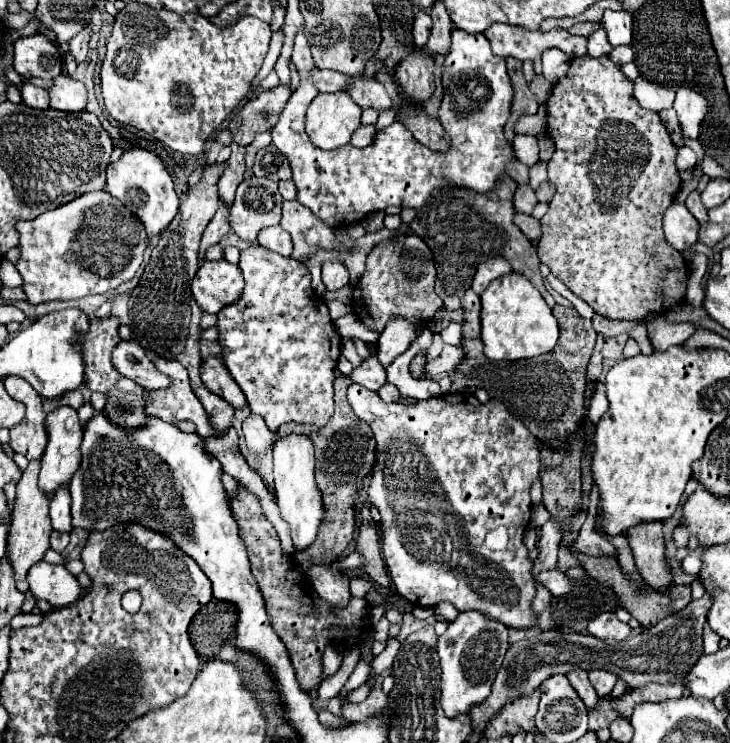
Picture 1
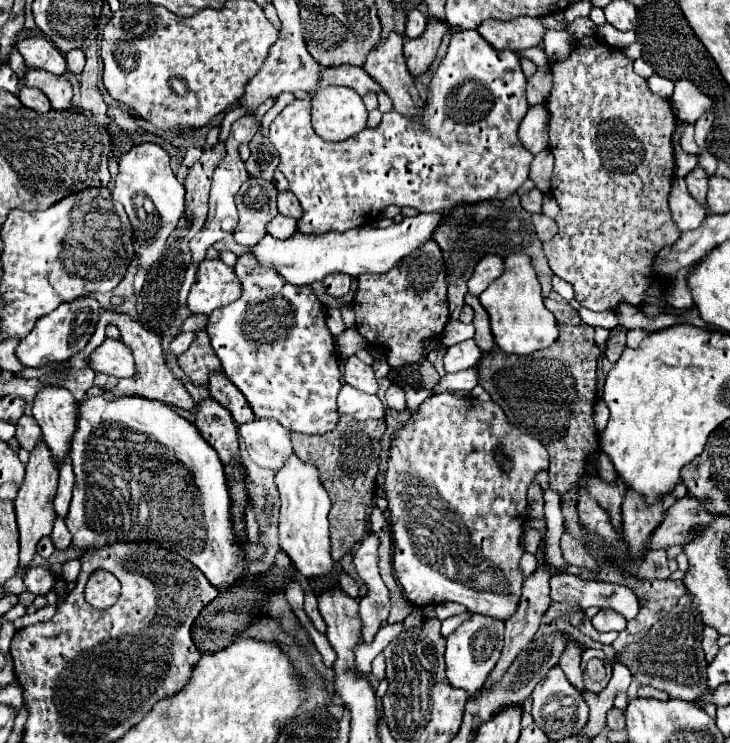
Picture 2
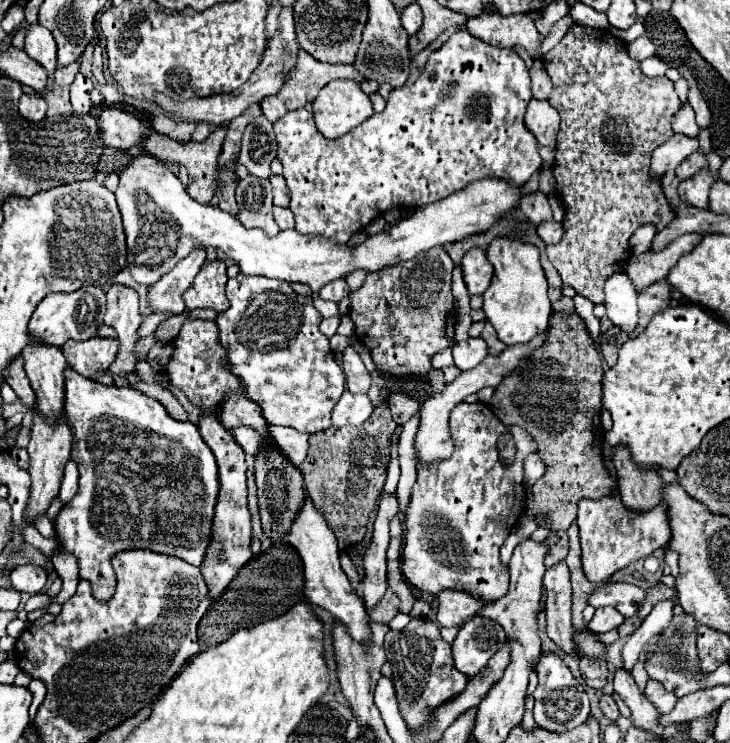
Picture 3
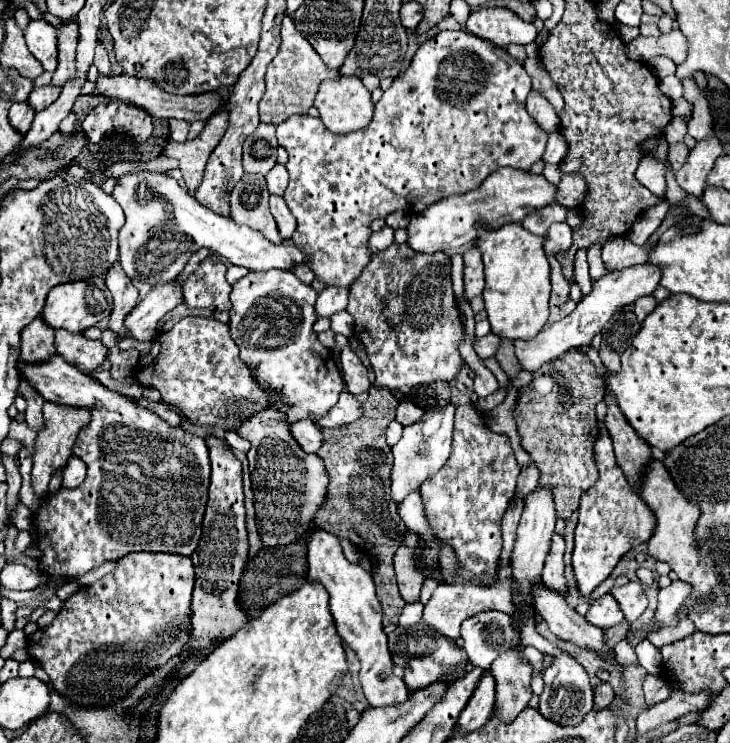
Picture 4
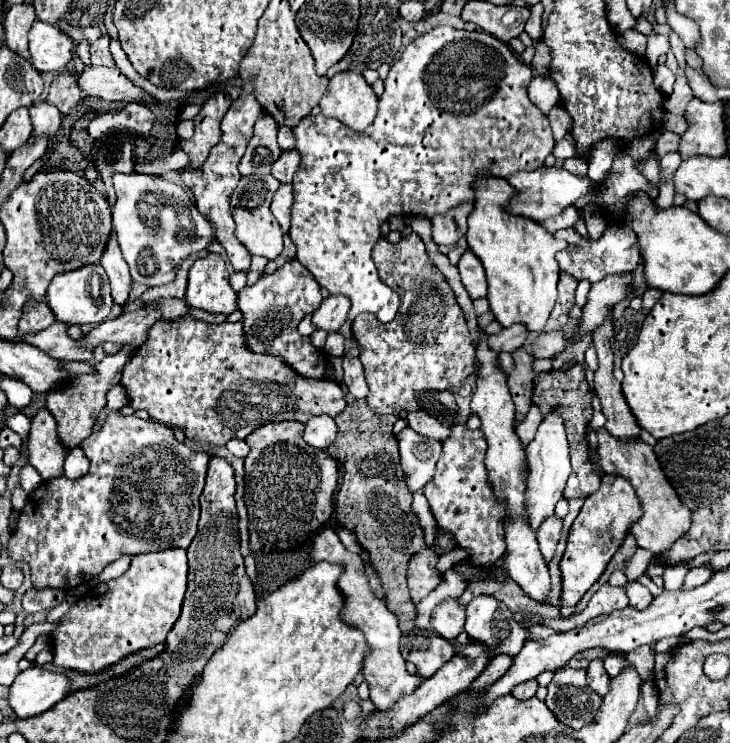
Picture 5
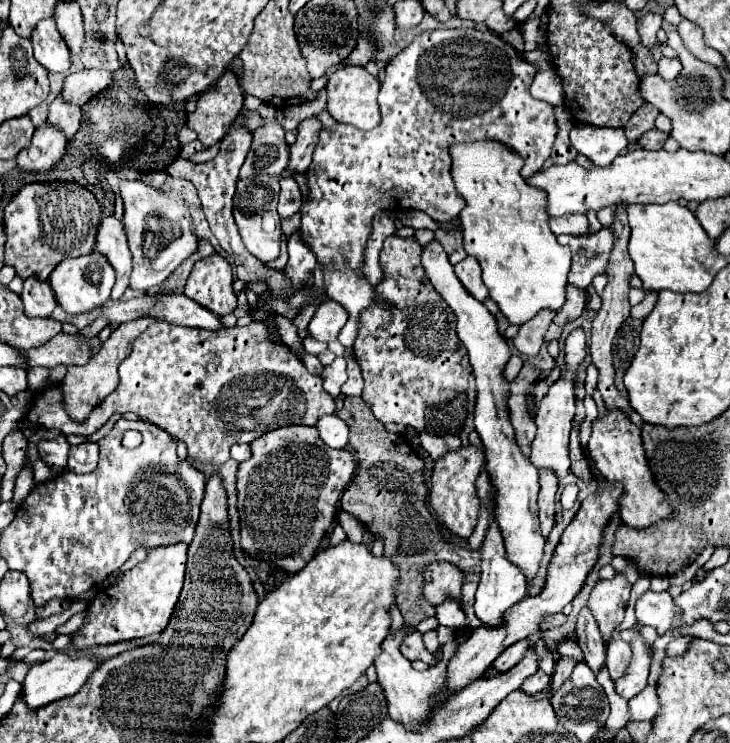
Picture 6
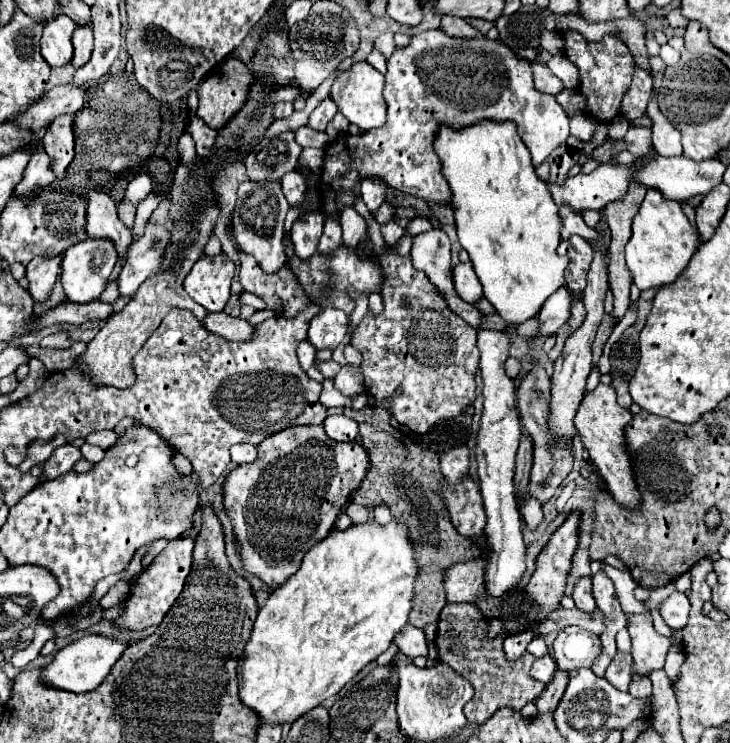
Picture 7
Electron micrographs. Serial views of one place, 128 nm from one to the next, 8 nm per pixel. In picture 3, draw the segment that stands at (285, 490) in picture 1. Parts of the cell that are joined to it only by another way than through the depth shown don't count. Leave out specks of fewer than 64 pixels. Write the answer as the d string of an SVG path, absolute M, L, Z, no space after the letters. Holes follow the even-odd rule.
M308 496L304 498L304 504L296 514L296 520L292 522L292 530L284 536L284 542L290 544L292 548L296 548L296 552L302 558L304 580L306 580L306 592L304 594L314 604L326 608L334 618L344 622L348 626L352 638L366 644L370 640L368 614L364 612L362 600L352 592L352 586L340 568L340 550L338 550L334 532L328 528L322 512L312 504L312 500Z

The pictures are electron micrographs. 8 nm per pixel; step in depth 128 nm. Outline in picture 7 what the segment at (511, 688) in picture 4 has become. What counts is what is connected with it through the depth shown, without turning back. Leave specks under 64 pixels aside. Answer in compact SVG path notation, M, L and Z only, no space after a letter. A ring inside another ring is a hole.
M544 656L532 664L530 676L542 684L550 684L554 678L554 672L556 672L556 662L552 660L552 656Z

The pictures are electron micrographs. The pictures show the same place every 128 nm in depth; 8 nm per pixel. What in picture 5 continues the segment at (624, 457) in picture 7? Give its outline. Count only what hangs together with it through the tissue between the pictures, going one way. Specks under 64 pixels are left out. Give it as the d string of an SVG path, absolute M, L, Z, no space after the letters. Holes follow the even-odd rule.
M604 428L598 430L596 434L598 434L596 456L598 456L602 470L608 474L622 474L636 490L636 496L644 510L644 516L632 526L632 534L634 534L638 546L644 550L650 550L656 556L668 552L672 548L672 544L680 536L684 536L684 532L688 532L688 528L692 524L692 512L680 502L676 490L666 480L656 456L654 456L652 446L648 446L642 440L620 442L614 436L610 436Z

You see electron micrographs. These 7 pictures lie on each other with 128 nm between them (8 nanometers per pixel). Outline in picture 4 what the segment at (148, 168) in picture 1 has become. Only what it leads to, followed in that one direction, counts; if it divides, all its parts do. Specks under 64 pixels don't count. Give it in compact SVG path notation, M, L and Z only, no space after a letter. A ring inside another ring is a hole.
M500 168L492 172L492 176L488 176L476 190L438 200L430 208L416 214L406 228L408 232L406 246L412 248L414 252L426 254L460 248L478 238L478 224L482 228L496 230L504 224L520 222L526 214L534 212L536 208L554 202L556 190L558 188L550 184L544 176L534 176L530 172L520 172L512 168ZM148 170L124 174L116 180L112 196L126 214L126 222L120 228L120 264L132 280L148 284L172 280L202 246L224 256L230 264L246 268L248 272L264 272L272 268L290 272L294 266L308 262L306 252L302 252L292 238L282 240L282 244L272 244L262 232L240 226L232 218L220 216L202 206L194 194L184 190L168 174Z

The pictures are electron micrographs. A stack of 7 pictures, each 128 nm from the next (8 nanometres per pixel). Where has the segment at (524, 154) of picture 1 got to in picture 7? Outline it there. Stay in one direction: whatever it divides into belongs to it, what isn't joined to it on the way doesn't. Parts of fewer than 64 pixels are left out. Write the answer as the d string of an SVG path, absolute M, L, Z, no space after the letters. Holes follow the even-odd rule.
M532 64L532 70L534 70L534 84L536 84L538 92L556 96L556 94L560 94L564 90L562 80L556 78L546 64Z

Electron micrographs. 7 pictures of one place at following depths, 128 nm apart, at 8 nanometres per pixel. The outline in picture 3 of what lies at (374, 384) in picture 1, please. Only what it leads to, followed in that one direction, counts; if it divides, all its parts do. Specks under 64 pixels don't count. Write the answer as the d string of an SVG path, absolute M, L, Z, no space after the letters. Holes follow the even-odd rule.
M348 346L344 350L344 360L342 360L342 368L346 374L346 386L350 392L362 392L366 394L370 390L370 372L366 370L364 362L360 360L360 356L356 354L356 350L352 346Z

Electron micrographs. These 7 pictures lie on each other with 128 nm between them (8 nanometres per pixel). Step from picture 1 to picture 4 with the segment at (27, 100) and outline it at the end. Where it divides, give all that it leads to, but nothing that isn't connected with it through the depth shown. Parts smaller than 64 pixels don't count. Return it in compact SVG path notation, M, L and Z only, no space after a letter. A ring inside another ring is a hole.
M18 102L18 104L12 104L10 108L10 124L20 132L20 134L26 134L28 128L32 126L32 120L34 120L34 108L28 104L28 102Z

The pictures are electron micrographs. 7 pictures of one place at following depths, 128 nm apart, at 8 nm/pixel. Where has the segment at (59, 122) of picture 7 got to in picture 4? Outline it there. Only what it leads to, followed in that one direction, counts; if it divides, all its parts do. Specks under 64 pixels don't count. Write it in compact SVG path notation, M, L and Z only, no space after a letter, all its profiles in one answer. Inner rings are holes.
M78 18L62 20L62 26L56 30L58 34L58 68L54 70L52 84L62 86L74 74L74 54L78 40Z

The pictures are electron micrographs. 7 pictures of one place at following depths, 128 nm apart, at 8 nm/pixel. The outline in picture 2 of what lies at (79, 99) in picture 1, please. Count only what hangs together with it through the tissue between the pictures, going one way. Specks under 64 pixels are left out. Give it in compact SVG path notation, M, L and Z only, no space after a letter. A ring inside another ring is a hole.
M28 68L26 78L22 78L20 82L24 86L42 90L48 96L54 110L66 110L66 108L72 106L74 94L72 94L72 84L66 76L56 76L56 74L50 74L50 72L40 72L40 70Z

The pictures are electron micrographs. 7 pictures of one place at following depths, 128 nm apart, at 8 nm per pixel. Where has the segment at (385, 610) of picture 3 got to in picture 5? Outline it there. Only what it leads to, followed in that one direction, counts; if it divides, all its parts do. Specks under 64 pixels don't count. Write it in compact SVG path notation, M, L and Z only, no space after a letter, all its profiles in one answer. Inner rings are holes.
M356 400L348 404L346 412L336 416L336 426L338 434L336 440L326 448L328 454L338 462L342 470L342 482L338 488L338 498L334 506L334 520L338 526L350 530L356 534L360 546L370 552L370 564L374 566L382 588L386 596L386 606L390 608L392 614L396 614L398 620L414 620L416 618L416 608L414 602L408 596L408 586L406 586L406 568L408 560L420 550L426 548L424 534L418 526L416 516L412 514L412 494L408 488L404 488L404 478L400 476L400 462L398 462L398 442L396 436L392 434L392 426L398 420L398 416L378 416L368 408L368 402Z

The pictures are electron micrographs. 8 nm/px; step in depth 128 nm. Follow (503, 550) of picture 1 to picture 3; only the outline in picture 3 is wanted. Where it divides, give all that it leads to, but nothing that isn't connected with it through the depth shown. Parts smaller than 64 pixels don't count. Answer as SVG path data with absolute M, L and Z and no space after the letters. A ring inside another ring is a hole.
M344 390L344 396L338 400L332 412L332 424L334 426L360 426L364 420L372 414L374 404L366 394L352 394L350 390ZM458 404L450 410L450 436L454 442L454 452L450 458L438 464L416 466L416 482L412 486L410 504L404 514L400 570L410 586L428 594L458 590L486 602L494 602L508 592L510 574L508 568L500 562L500 548L524 512L524 460L528 454L538 452L538 446L526 430L522 430L520 426L512 426L512 436L518 452L512 466L502 466L498 460L496 442L506 430L508 428L496 418L488 404Z

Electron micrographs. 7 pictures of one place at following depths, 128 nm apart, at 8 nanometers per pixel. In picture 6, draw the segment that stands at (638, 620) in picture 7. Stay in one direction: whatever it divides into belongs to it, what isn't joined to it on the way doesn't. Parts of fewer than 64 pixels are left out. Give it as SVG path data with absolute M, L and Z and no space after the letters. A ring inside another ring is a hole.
M642 638L632 640L632 652L634 654L626 668L626 674L614 682L614 690L622 698L634 698L646 686L650 664L652 664L652 650L646 648Z

